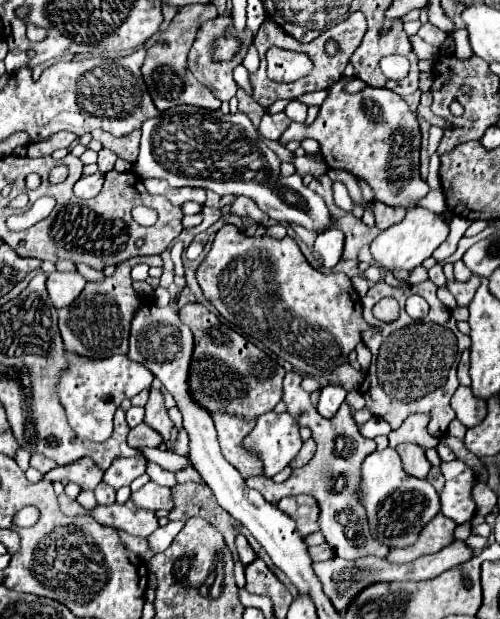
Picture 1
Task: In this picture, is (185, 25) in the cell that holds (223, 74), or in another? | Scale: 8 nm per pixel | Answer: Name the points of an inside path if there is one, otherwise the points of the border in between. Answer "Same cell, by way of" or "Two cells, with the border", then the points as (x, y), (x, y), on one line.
Two cells, with the border (219, 15), (217, 18), (200, 26), (196, 39), (189, 51), (187, 65), (190, 72), (196, 77), (196, 80), (204, 84), (222, 102)

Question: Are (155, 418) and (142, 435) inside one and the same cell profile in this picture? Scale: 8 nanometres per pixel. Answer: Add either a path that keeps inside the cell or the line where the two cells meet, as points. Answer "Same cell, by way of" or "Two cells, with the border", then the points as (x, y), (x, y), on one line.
Two cells, with the border (144, 421), (150, 428), (153, 428), (162, 436), (164, 445)

